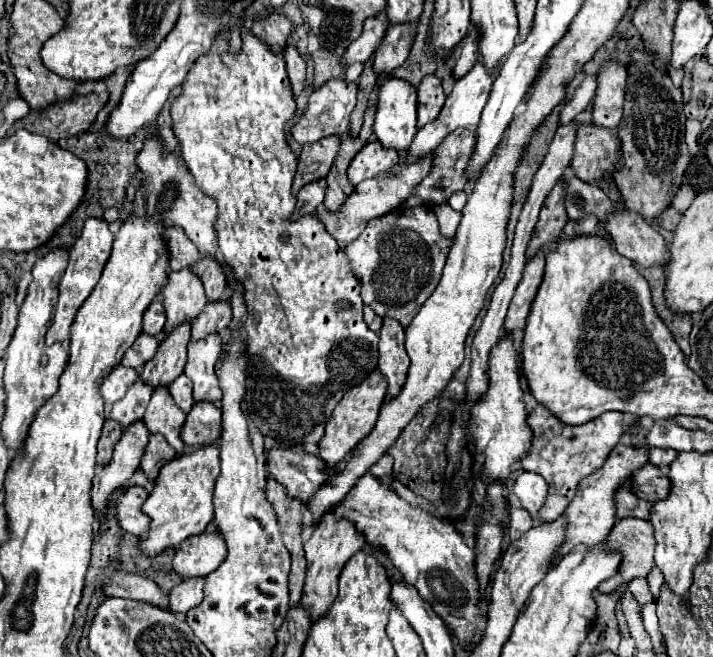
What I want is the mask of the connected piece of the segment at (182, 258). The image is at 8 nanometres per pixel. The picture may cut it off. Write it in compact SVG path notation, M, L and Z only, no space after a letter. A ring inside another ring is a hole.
M165 226L163 238L165 238L165 244L167 244L169 268L171 268L171 270L189 268L189 266L193 266L193 264L197 262L199 250L197 250L195 244L185 236L183 228L179 228L179 226Z

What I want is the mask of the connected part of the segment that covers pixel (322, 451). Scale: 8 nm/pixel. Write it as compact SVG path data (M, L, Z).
M377 368L375 372L371 372L371 376L367 376L367 380L363 380L363 384L357 384L347 394L343 394L341 402L333 410L331 420L325 426L325 436L319 442L319 456L329 466L335 466L335 464L343 462L345 454L351 452L373 430L373 426L379 418L381 404L385 400L385 392L387 392L387 380Z

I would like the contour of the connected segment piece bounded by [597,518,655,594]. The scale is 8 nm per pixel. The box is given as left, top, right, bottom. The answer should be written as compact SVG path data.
M623 518L607 536L607 544L615 548L615 552L623 552L623 564L615 578L605 580L597 592L609 594L617 590L621 584L629 584L633 578L645 578L653 566L653 550L655 538L651 534L649 520L631 520Z

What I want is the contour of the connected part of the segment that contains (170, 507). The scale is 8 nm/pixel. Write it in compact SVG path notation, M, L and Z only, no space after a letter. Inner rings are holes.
M205 446L193 454L185 454L167 462L159 470L159 480L155 480L141 512L149 516L149 532L139 538L139 548L147 558L159 556L163 550L181 544L185 538L203 534L205 526L213 518L213 488L219 476L219 448Z

